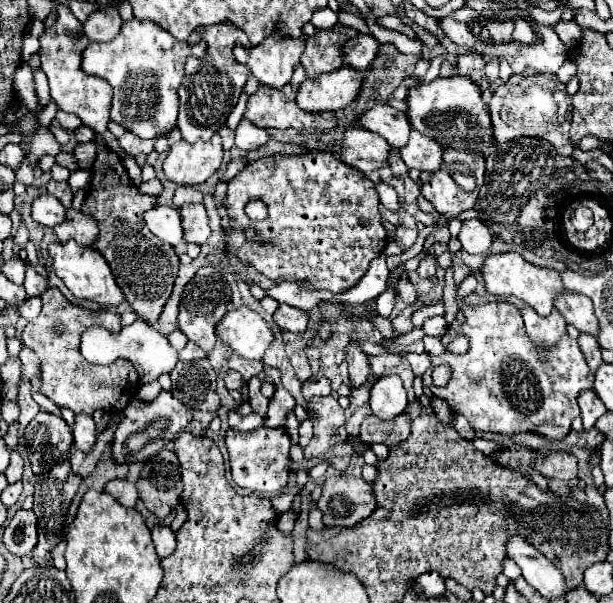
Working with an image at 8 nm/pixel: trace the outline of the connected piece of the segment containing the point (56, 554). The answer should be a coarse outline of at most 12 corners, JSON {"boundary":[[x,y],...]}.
{"boundary":[[61,540],[53,551],[52,566],[65,570],[66,541]]}

